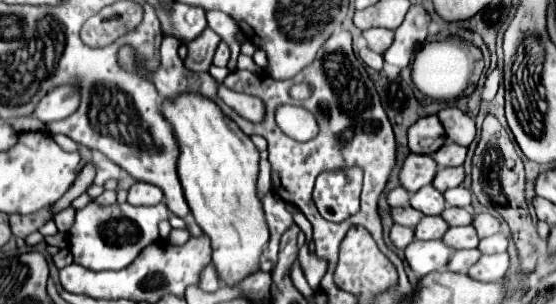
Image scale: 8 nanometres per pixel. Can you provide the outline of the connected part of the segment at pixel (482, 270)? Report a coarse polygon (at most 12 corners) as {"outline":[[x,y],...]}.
{"outline":[[483,255],[469,269],[477,281],[501,281],[509,255]]}

